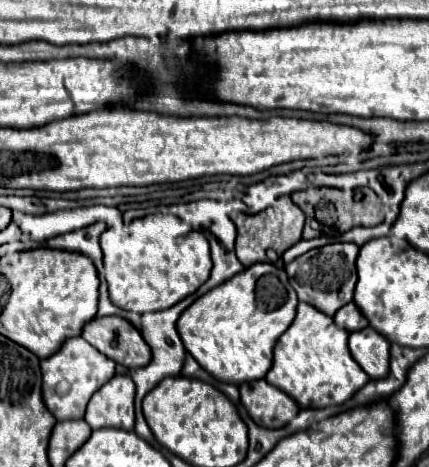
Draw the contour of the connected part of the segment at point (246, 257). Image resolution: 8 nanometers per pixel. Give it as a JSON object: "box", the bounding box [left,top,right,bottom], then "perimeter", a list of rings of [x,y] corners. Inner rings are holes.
{"box":[231,197,305,267],"perimeter":[[[279,197],[269,209],[257,213],[257,215],[243,215],[233,213],[231,215],[235,227],[237,227],[237,243],[235,251],[243,267],[255,265],[255,263],[267,263],[267,249],[275,249],[279,255],[283,255],[289,247],[299,243],[301,231],[305,225],[305,213],[291,201],[291,197]]]}

